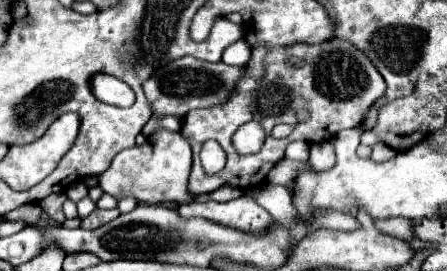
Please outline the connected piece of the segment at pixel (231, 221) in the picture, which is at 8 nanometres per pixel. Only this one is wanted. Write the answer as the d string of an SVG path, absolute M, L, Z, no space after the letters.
M247 192L241 198L229 200L229 202L191 202L189 208L183 204L179 206L179 214L189 218L189 216L199 216L199 218L209 218L213 222L221 222L225 226L233 226L243 232L261 232L267 226L271 226L271 216L265 208L257 204L257 192Z

